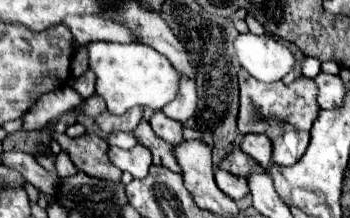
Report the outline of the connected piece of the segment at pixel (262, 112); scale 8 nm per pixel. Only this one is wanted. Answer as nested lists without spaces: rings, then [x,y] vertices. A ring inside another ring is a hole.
[[[246,70],[238,72],[238,86],[240,86],[240,112],[238,112],[240,134],[256,132],[268,136],[272,142],[274,164],[292,166],[294,162],[298,162],[308,148],[310,128],[320,114],[316,102],[318,86],[306,76],[296,78],[292,84],[284,84],[284,82],[264,84],[252,78]]]

